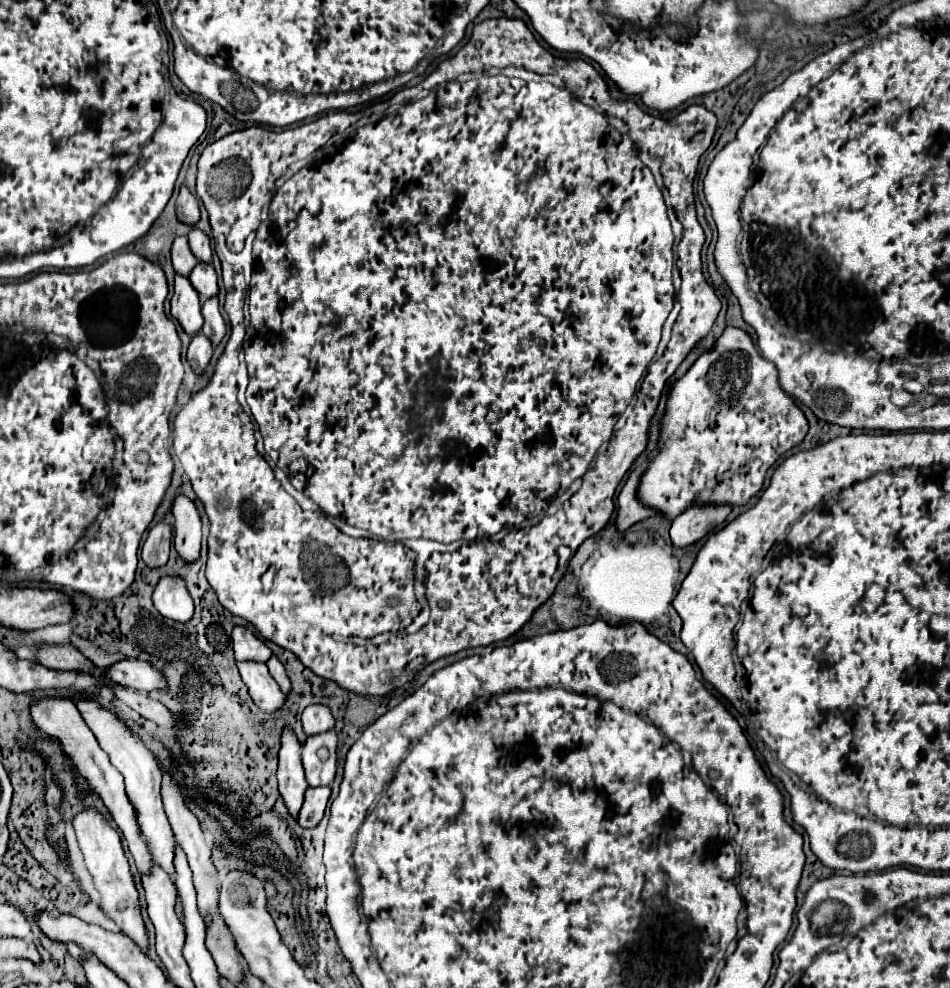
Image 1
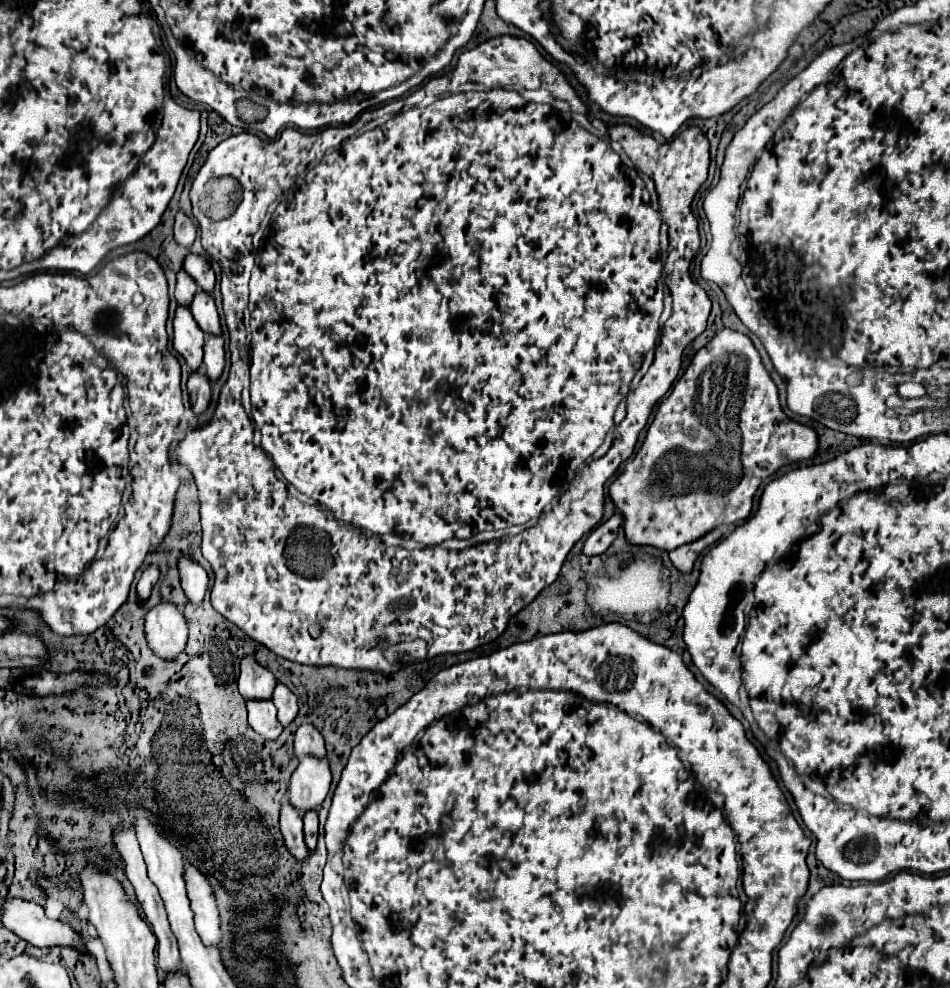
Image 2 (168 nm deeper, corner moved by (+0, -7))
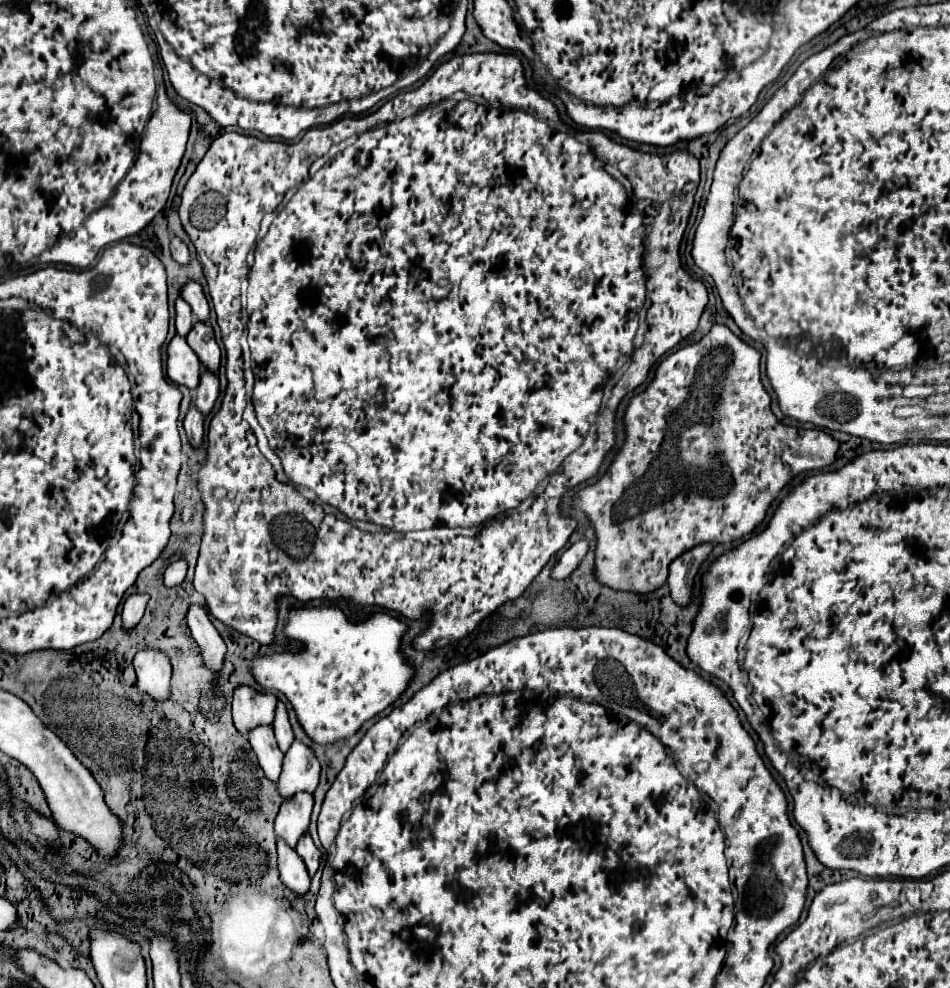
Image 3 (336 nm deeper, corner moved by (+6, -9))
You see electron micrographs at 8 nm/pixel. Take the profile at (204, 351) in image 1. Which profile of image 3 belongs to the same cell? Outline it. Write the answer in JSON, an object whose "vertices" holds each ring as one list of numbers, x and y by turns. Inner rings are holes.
{"vertices":[[191,408,185,416,185,422,183,422,183,428,187,432,187,438,189,438,189,444,191,448,199,448,201,442,203,442,203,416]]}

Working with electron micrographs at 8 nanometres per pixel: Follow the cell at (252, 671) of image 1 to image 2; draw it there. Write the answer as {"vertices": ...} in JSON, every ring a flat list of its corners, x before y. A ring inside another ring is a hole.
{"vertices":[[249,700,249,726,267,740,275,740,283,726,277,720,277,708,271,700]]}

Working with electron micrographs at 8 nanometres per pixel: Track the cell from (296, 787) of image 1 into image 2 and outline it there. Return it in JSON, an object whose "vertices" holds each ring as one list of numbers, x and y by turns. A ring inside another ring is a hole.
{"vertices":[[287,796,281,802,281,834,285,838,285,846,289,848,289,852,295,858,299,858,299,860,307,858,309,848,305,846,305,840,303,840,301,814,295,810,295,806,291,806]]}

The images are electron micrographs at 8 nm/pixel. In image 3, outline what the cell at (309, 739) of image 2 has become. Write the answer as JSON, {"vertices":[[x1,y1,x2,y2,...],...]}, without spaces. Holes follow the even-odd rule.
{"vertices":[[299,740,293,742,289,752,283,760,283,772,277,782,277,790,283,800,293,798,297,792,313,794,319,784,319,762,311,748,301,744]]}

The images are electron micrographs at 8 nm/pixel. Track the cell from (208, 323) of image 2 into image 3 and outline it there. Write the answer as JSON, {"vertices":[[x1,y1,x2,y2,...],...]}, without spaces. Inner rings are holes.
{"vertices":[[197,322,193,326,193,332,189,332,187,336,187,344,193,348,193,352,197,354,197,358,201,360,201,364,211,372,211,374,219,374,219,360,221,360,221,350,215,342,213,336,213,328,209,324,201,324]]}

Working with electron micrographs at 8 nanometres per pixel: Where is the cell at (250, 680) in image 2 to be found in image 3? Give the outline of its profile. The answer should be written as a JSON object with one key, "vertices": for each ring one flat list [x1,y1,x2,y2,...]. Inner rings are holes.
{"vertices":[[239,686,233,696,233,724,241,736,247,736,257,726,273,726,275,708,277,698,273,694]]}

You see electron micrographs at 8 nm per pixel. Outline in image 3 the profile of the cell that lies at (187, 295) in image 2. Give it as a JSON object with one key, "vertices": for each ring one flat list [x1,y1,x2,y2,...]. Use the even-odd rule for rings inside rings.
{"vertices":[[177,300,177,304,175,304,175,310,177,310,177,318,175,318,175,326,177,326,177,334,179,336,187,336,189,332,191,332,191,328,193,328,193,314,189,312,189,304,185,304,185,300]]}

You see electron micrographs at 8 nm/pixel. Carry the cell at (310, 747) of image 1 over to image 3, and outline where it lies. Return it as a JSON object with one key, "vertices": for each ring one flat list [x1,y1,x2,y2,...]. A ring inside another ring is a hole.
{"vertices":[[297,794,293,800,285,800,275,818,275,834,287,846,295,848,299,838,309,832,313,812,313,796]]}

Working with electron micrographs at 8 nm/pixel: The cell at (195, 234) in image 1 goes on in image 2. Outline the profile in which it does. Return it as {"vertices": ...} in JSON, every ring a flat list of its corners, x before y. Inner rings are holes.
{"vertices":[[187,254,185,260,183,260,183,268,187,274,191,274,195,278,195,282,211,292,213,286,215,286,215,274,213,274,213,268,209,264,209,260,205,256,199,256,199,254]]}

